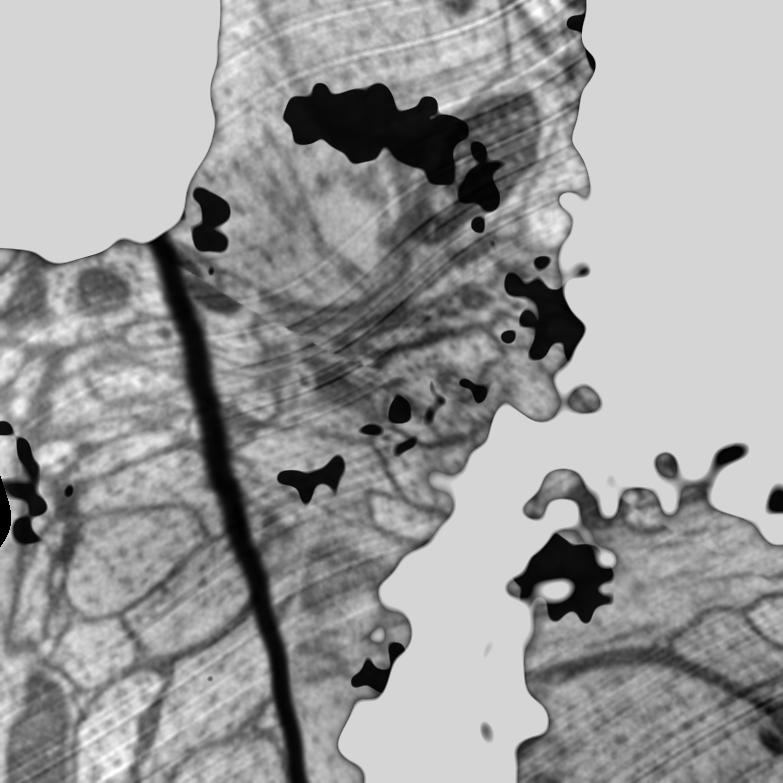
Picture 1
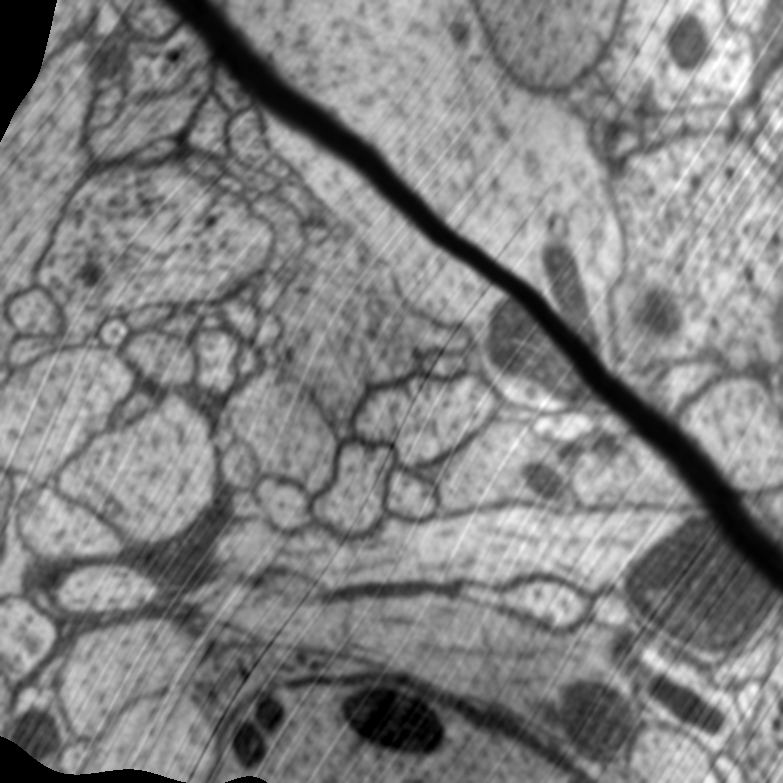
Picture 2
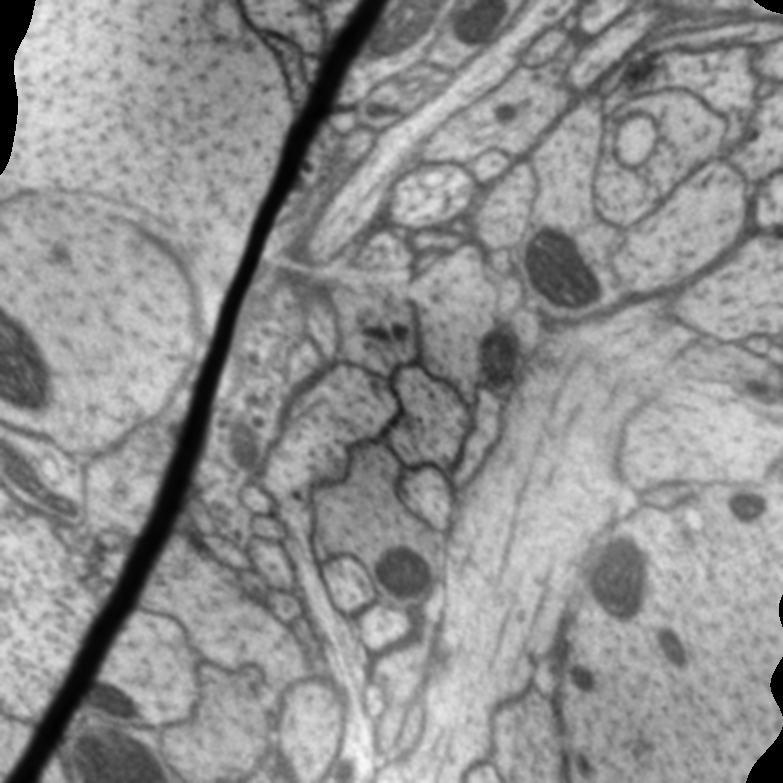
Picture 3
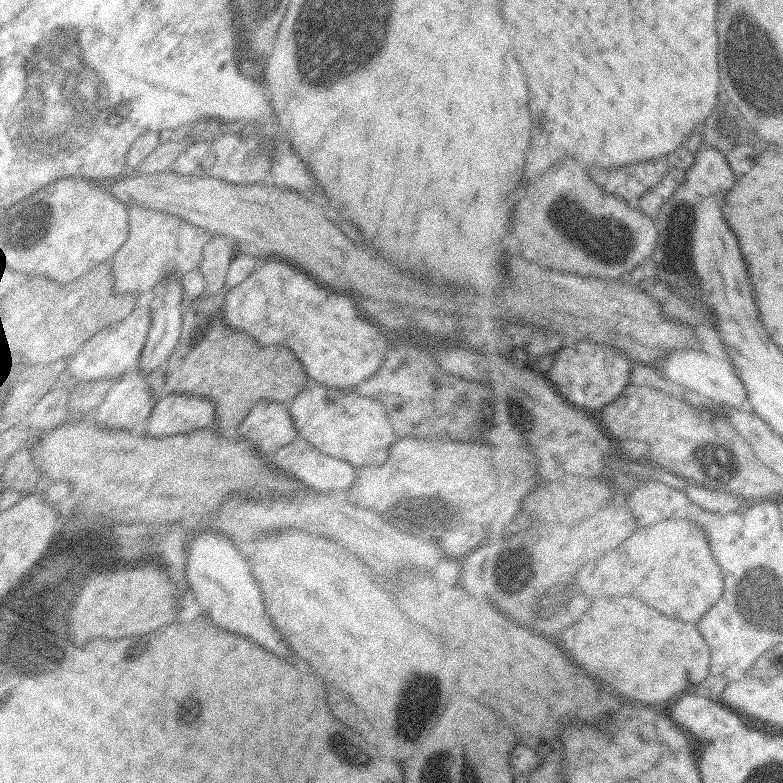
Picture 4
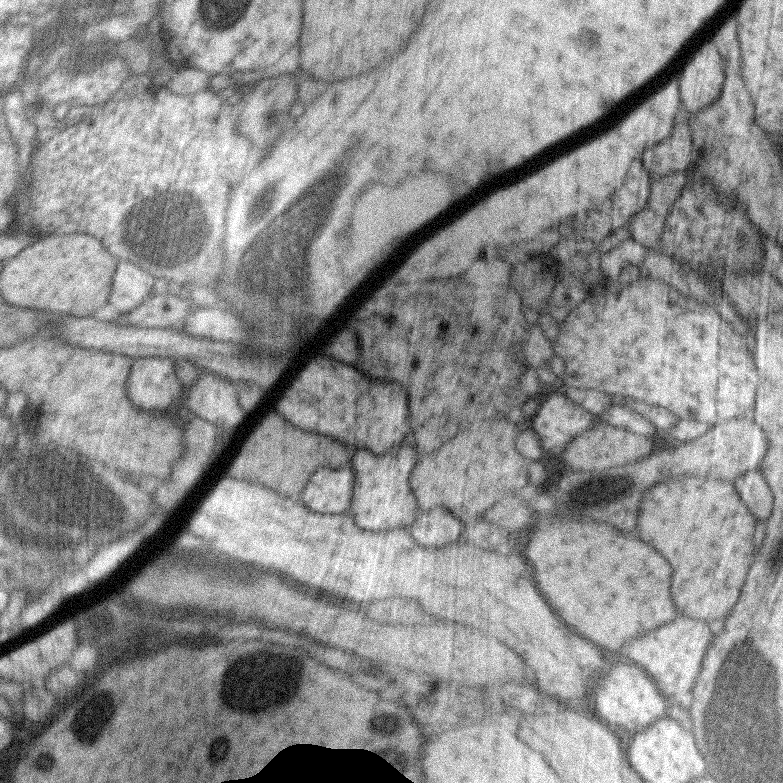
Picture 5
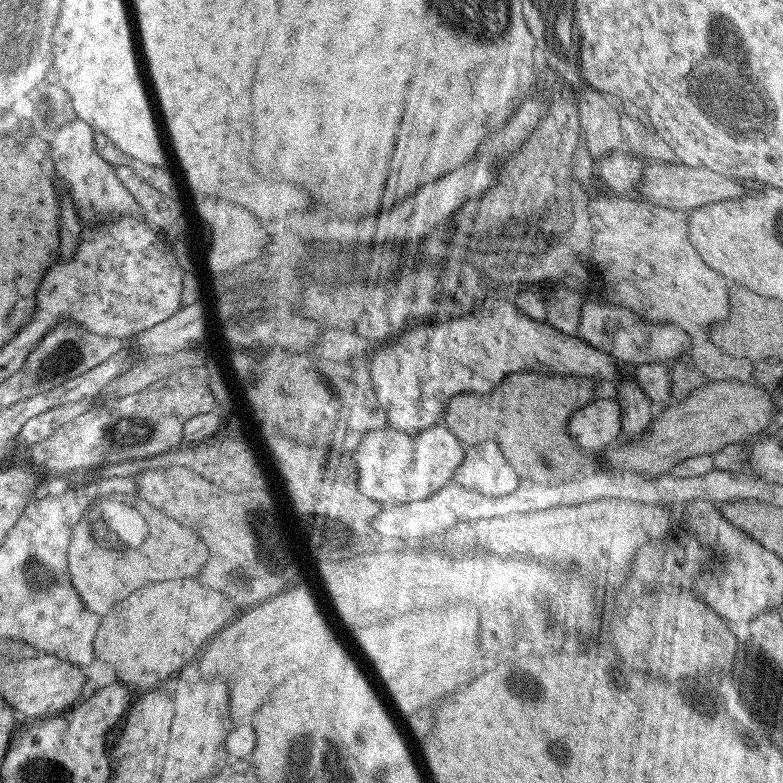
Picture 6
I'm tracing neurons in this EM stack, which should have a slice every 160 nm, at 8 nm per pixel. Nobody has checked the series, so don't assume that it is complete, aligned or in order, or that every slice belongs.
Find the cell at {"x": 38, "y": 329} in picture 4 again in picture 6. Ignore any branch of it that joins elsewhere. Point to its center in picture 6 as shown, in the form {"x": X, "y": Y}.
{"x": 760, "y": 329}

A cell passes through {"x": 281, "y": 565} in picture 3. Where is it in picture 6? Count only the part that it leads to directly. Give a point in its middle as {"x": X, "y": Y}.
{"x": 637, "y": 343}

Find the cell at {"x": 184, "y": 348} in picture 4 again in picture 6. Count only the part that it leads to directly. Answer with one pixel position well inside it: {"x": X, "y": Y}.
{"x": 527, "y": 415}

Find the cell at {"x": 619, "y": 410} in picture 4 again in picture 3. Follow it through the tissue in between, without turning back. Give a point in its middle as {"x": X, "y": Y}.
{"x": 514, "y": 117}

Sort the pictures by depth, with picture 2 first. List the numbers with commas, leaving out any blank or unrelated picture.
2, 5, 1, 3, 6, 4

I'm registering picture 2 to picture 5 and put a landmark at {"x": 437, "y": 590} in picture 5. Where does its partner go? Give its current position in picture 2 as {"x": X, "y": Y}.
{"x": 282, "y": 567}

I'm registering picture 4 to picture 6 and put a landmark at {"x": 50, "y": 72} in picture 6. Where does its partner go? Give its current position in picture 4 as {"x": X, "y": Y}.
{"x": 729, "y": 81}

